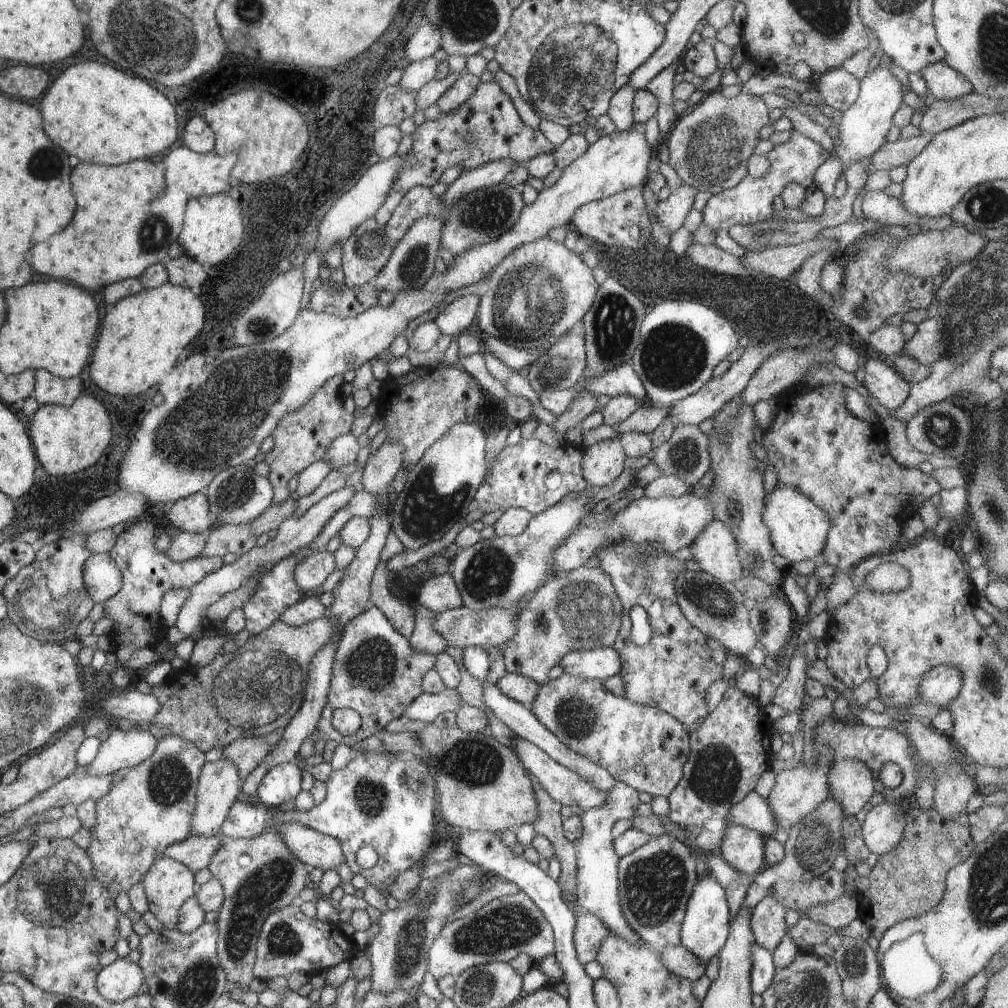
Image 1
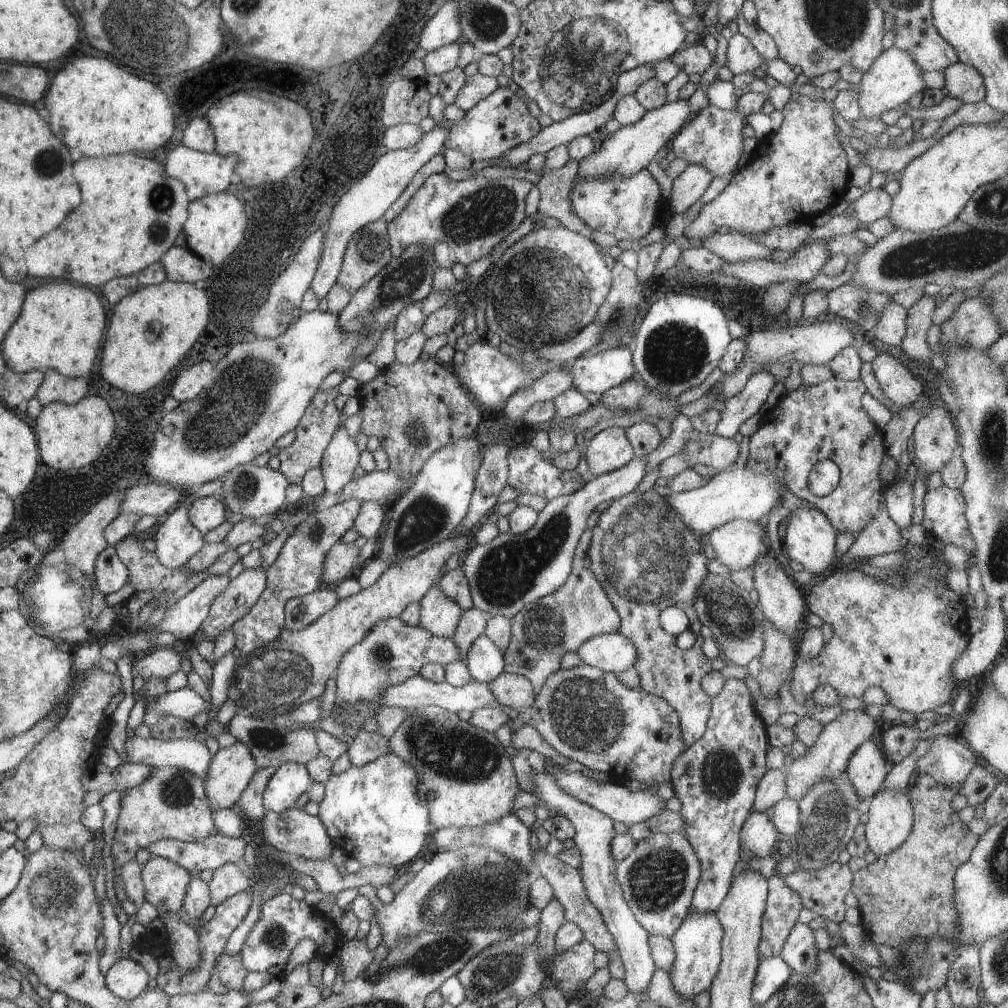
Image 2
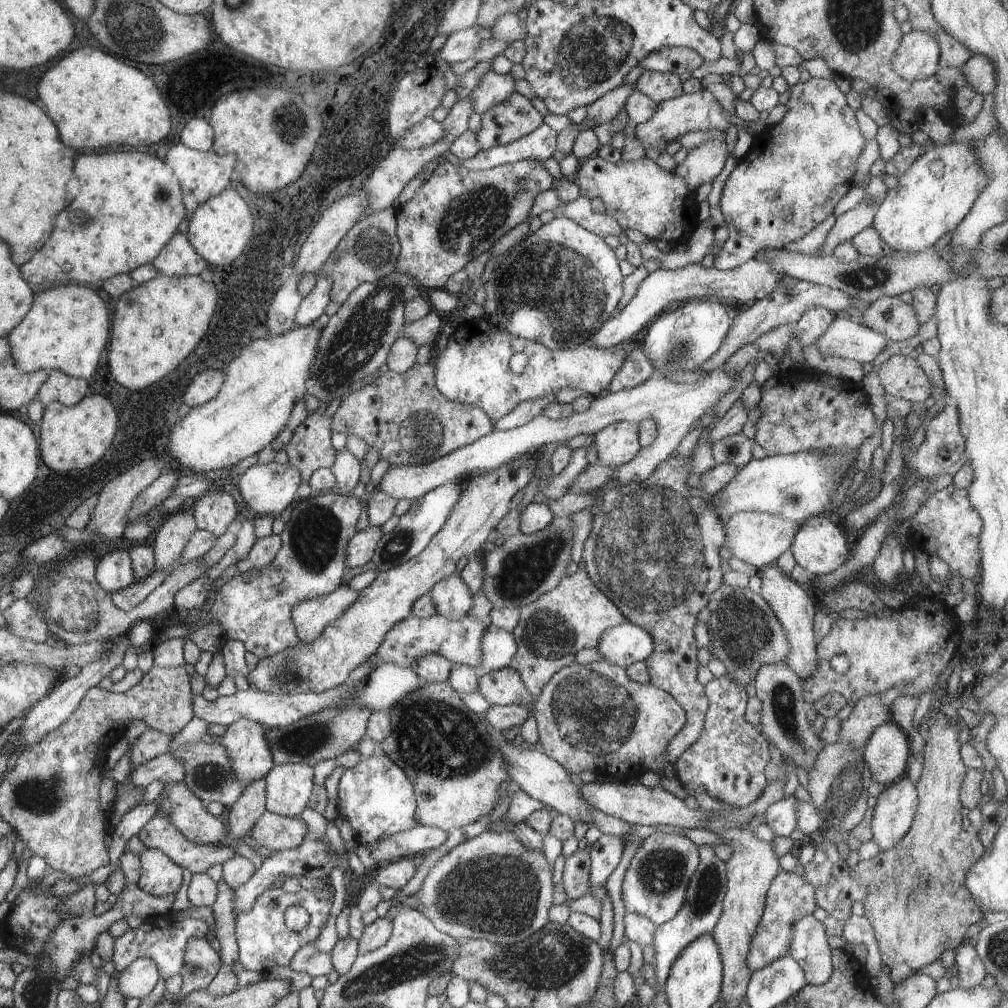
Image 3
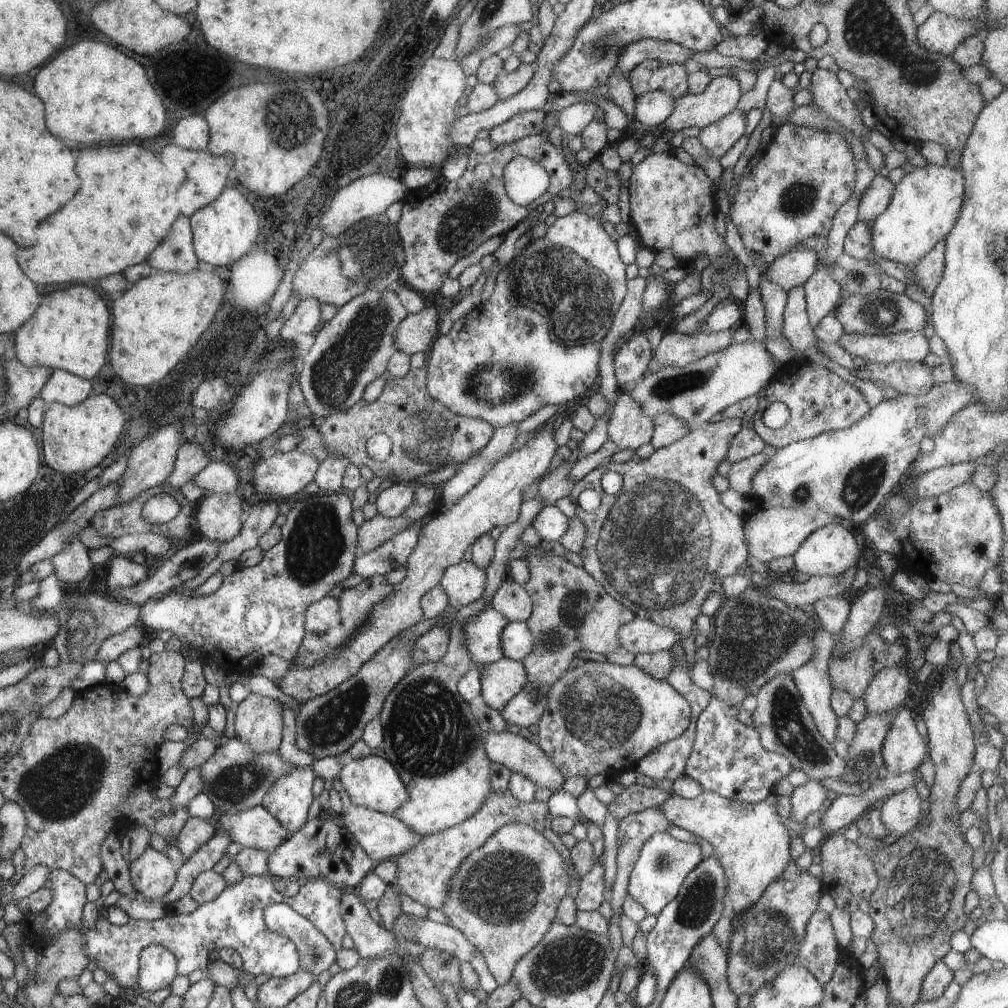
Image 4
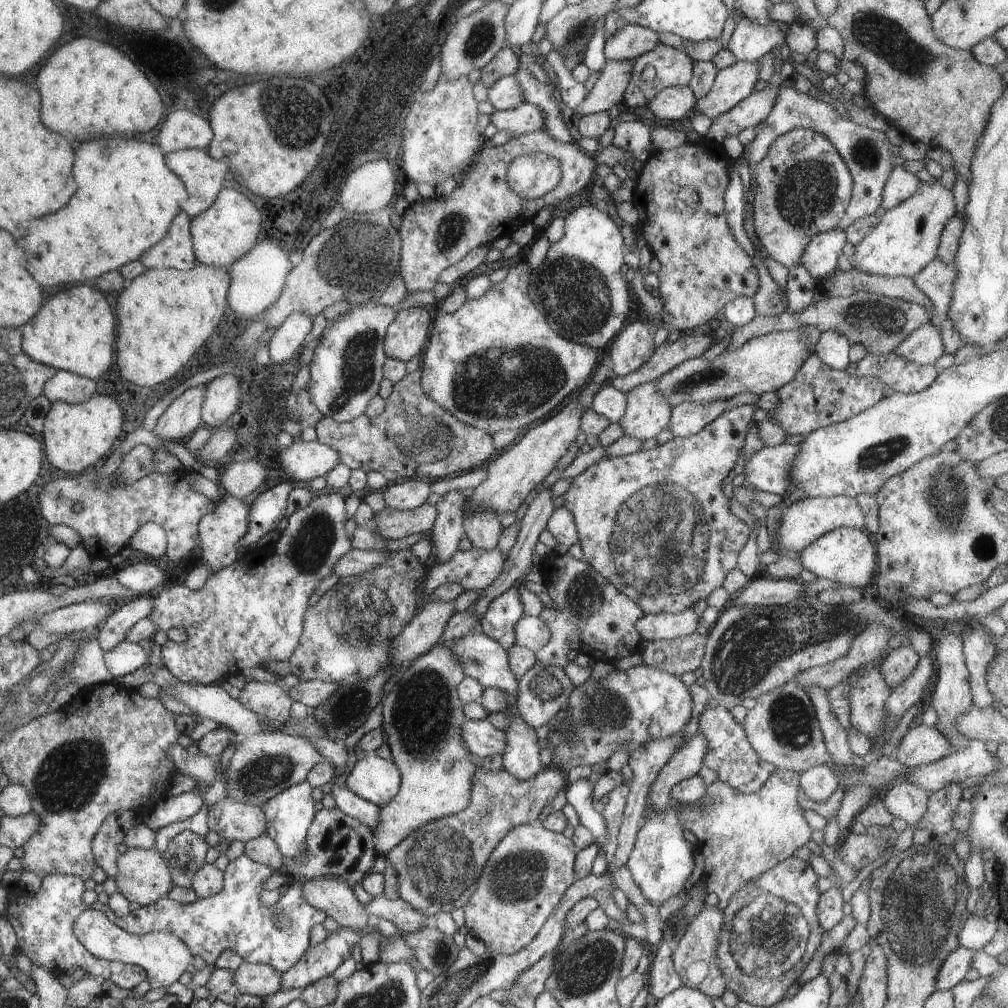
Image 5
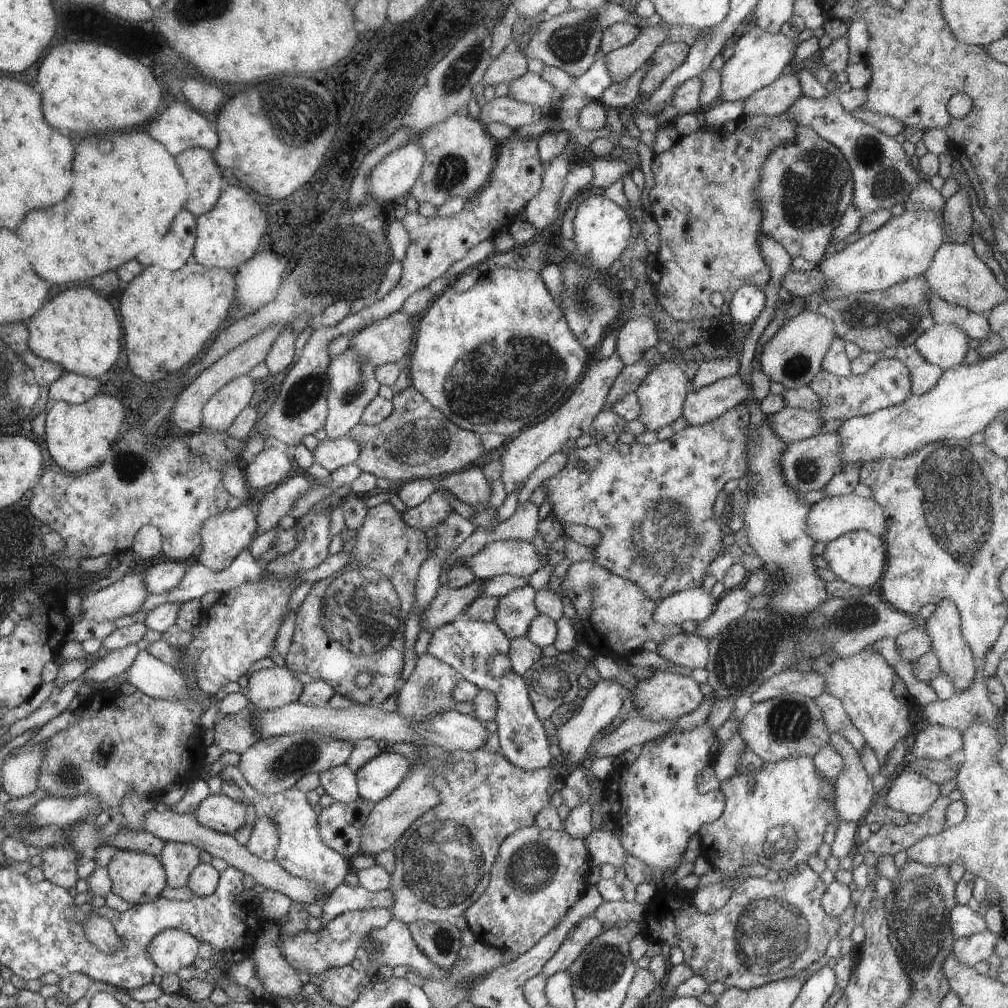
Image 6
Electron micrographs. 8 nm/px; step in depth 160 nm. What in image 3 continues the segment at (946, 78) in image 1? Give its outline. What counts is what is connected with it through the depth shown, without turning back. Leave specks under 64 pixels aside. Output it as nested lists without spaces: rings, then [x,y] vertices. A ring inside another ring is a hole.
[[[972,55],[961,67],[962,74],[966,76],[966,84],[971,88],[971,90],[982,94],[984,97],[987,94],[993,92],[996,79],[995,79],[995,69],[993,64],[988,61],[983,55]]]

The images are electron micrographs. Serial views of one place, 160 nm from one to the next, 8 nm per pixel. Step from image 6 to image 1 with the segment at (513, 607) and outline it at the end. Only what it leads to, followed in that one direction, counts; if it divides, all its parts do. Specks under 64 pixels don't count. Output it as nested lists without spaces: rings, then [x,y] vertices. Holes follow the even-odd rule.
[[[376,606],[350,620],[337,644],[328,702],[322,710],[317,730],[310,736],[312,742],[334,740],[337,745],[352,747],[384,730],[389,722],[401,718],[402,710],[423,693],[422,678],[428,670],[435,669],[436,656],[412,647],[411,640],[400,634]],[[336,708],[351,708],[362,717],[362,726],[352,736],[342,736],[332,728],[332,710]]]

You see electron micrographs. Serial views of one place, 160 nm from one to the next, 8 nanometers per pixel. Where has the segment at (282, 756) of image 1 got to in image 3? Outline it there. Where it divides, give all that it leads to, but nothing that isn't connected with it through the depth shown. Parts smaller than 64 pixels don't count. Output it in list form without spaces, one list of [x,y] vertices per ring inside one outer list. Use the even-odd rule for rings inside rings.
[[[261,778],[245,786],[243,793],[234,805],[228,807],[229,820],[227,824],[227,838],[218,845],[235,844],[237,838],[250,835],[256,822],[267,810],[266,802],[267,782]]]

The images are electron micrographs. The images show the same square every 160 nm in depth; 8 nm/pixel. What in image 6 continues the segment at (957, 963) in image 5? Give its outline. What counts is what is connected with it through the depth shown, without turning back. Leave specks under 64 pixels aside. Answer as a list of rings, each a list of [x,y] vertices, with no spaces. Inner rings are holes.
[[[988,928],[981,933],[968,938],[954,940],[954,959],[961,965],[974,967],[982,961],[987,961],[994,953],[997,936]]]

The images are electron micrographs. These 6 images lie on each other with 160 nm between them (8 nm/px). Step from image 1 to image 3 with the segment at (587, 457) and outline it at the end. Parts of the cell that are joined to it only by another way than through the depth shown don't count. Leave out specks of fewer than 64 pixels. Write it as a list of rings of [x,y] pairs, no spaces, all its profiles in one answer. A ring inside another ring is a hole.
[[[628,421],[608,425],[592,437],[598,452],[597,463],[612,468],[630,462],[642,448],[639,424]]]

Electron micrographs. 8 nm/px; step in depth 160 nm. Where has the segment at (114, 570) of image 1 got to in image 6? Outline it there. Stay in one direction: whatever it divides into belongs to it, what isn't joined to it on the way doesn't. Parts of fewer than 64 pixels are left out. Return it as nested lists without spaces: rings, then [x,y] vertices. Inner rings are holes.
[[[166,560],[166,562],[154,563],[146,566],[143,572],[143,581],[150,593],[162,594],[169,591],[172,587],[184,578],[184,574],[190,568],[190,564]]]

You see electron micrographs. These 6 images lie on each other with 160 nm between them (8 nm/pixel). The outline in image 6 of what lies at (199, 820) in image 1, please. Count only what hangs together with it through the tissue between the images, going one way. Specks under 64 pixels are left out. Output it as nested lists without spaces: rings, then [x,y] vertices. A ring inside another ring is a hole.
[[[286,666],[261,669],[252,673],[248,679],[247,699],[252,707],[260,711],[281,709],[299,700],[303,686]]]

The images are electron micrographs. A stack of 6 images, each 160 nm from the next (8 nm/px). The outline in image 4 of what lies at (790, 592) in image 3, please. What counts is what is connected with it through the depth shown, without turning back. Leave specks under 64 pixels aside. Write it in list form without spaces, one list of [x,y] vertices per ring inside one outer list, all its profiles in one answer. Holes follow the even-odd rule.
[[[816,629],[811,636],[811,643],[814,652],[810,657],[810,661],[805,662],[800,668],[791,672],[791,677],[799,690],[800,696],[812,715],[813,721],[816,723],[820,734],[831,743],[838,738],[836,735],[836,728],[838,726],[838,716],[835,710],[831,707],[831,694],[833,691],[830,684],[830,677],[828,672],[828,661],[831,657],[831,652],[835,643],[833,635],[826,632],[824,629]]]

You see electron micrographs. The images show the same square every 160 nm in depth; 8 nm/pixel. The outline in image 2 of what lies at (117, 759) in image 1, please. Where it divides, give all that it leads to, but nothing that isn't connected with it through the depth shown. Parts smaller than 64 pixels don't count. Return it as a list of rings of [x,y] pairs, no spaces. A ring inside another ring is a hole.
[[[132,736],[126,742],[126,762],[146,764],[152,768],[176,767],[196,774],[206,783],[214,757],[213,745],[194,738],[162,741],[156,738]]]

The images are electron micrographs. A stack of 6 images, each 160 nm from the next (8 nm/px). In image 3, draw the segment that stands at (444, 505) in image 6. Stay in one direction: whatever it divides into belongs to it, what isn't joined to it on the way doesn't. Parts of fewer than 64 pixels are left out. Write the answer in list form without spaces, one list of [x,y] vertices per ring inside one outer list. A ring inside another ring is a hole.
[[[368,525],[368,528],[361,530],[355,537],[352,537],[347,546],[346,566],[348,570],[360,568],[368,564],[374,557],[374,550],[379,544],[380,527]]]

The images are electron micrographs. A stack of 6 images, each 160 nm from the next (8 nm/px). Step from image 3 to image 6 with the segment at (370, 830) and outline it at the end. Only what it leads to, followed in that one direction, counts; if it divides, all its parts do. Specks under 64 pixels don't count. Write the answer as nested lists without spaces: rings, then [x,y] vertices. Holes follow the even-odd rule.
[[[381,752],[356,770],[359,795],[375,803],[383,801],[398,788],[410,769],[411,762],[408,757]]]

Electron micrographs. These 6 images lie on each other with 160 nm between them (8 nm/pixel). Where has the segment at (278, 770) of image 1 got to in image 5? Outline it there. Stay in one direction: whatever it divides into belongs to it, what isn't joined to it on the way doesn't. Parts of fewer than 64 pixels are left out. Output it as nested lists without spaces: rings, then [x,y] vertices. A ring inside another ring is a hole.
[[[304,779],[298,784],[289,786],[282,793],[277,794],[260,806],[269,820],[267,834],[278,845],[284,857],[301,857],[305,855],[307,847],[307,832],[316,814],[314,800],[312,800],[312,785]]]

